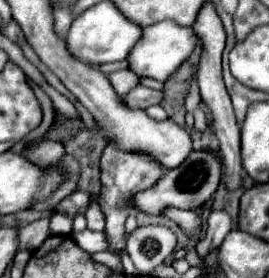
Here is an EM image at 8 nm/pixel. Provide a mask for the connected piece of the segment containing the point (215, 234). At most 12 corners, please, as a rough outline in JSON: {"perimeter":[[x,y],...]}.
{"perimeter":[[212,211],[206,237],[198,241],[196,251],[206,259],[222,245],[230,231],[230,215]]}

